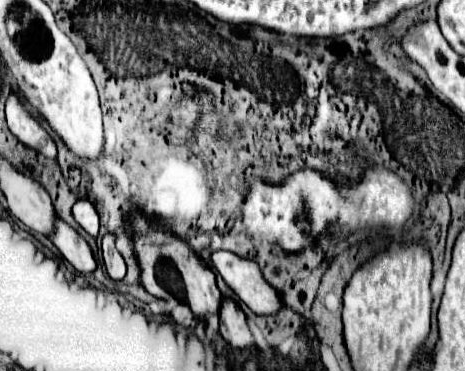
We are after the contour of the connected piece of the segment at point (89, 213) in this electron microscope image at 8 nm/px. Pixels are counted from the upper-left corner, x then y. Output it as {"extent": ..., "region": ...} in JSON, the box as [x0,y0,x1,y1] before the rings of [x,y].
{"extent":[72,200,100,238],"region":[[[78,200],[78,202],[72,206],[72,216],[74,216],[74,220],[76,220],[92,238],[98,238],[98,230],[100,230],[98,214],[96,214],[94,206],[92,206],[88,200]]]}

